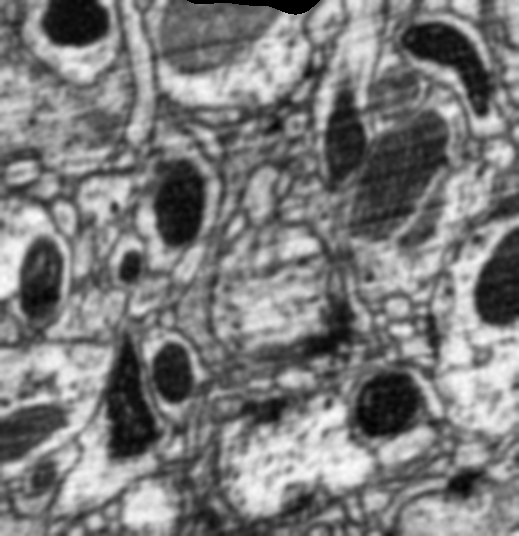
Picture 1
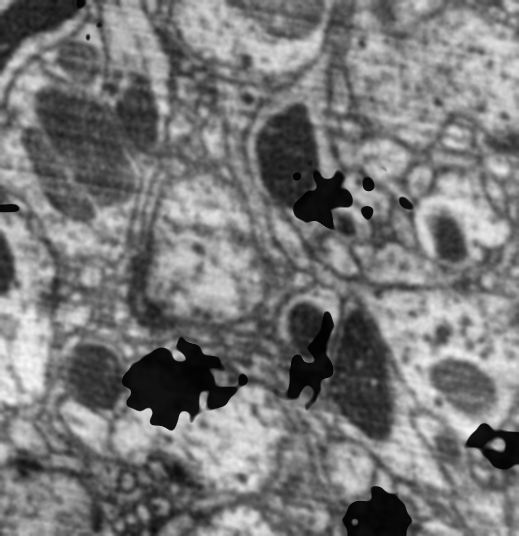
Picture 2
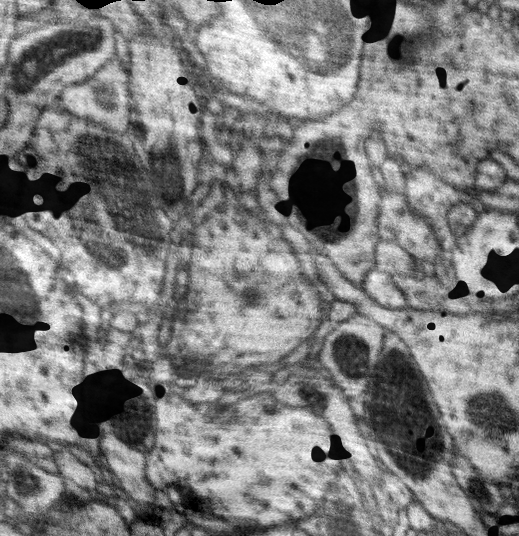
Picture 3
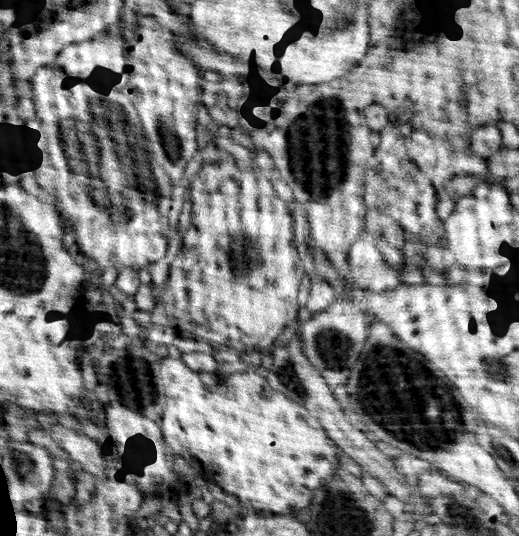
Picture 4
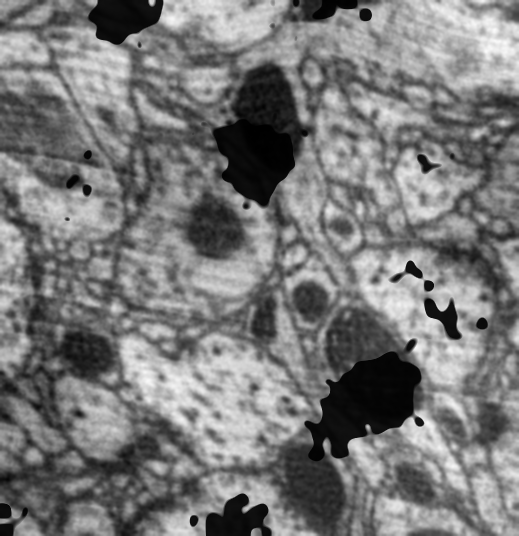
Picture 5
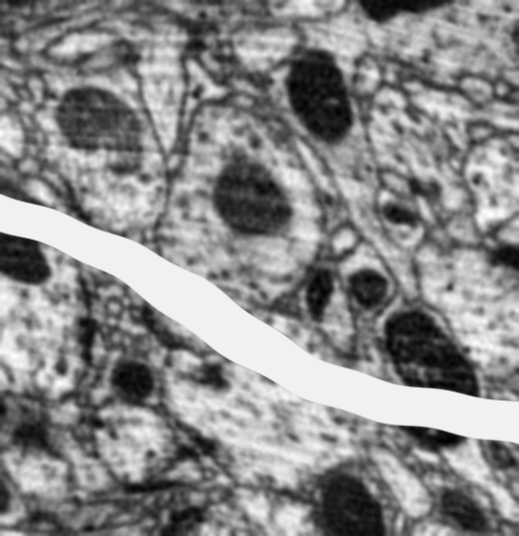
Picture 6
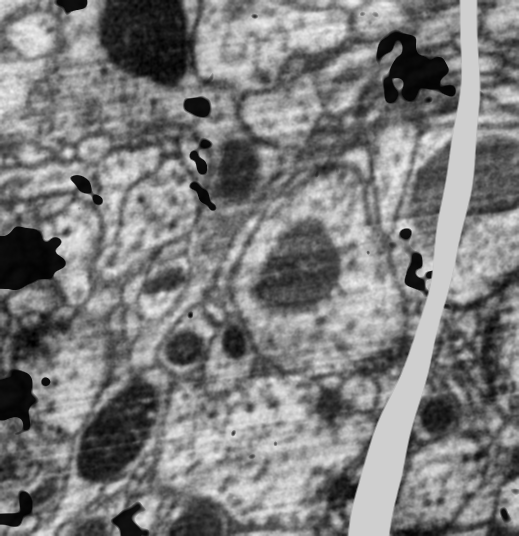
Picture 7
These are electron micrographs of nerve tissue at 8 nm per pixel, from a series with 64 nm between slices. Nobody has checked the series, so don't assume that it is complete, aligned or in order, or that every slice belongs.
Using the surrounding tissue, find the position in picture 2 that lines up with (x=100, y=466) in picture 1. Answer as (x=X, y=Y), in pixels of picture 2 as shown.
(x=389, y=430)

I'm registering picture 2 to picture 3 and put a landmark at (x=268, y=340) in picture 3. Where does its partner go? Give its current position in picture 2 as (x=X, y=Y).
(x=227, y=303)

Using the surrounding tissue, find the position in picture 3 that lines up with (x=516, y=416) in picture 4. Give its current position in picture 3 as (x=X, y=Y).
(x=502, y=461)

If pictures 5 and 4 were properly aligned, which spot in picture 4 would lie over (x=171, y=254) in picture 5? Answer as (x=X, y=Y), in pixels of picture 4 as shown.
(x=206, y=282)

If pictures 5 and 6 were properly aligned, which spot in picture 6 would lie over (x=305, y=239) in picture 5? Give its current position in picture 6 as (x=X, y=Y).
(x=355, y=222)

